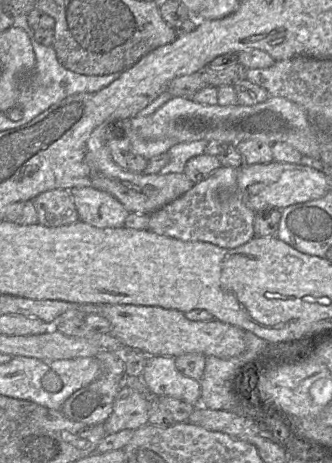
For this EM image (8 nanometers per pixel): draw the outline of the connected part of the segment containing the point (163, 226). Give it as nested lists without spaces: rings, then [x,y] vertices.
[[[220,166],[206,179],[194,184],[187,192],[149,215],[148,230],[182,241],[209,242],[221,248],[239,247],[255,237],[253,223],[256,212],[248,208],[237,184],[239,168]]]

